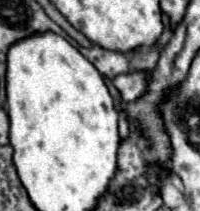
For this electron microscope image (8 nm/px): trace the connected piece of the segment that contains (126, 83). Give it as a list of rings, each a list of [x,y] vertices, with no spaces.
[[[133,72],[133,74],[123,74],[115,78],[115,88],[121,92],[123,102],[133,102],[143,92],[147,92],[149,86],[149,74],[145,72]]]

